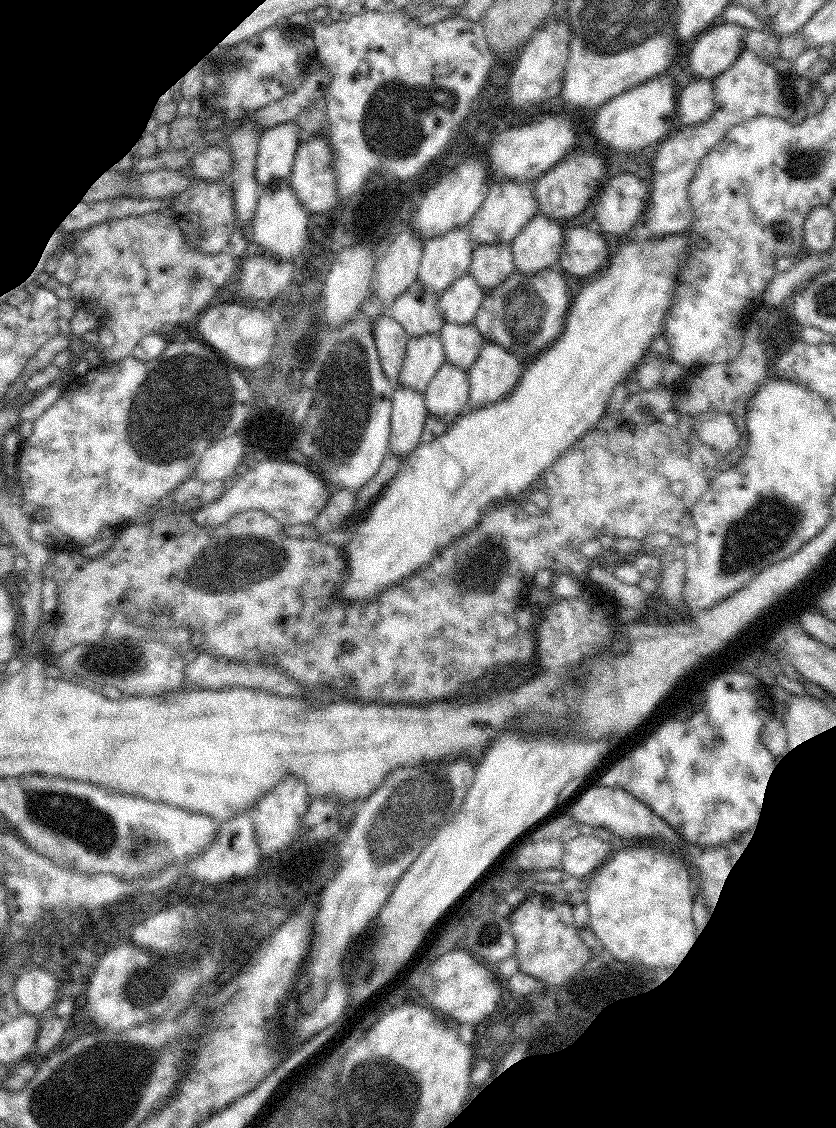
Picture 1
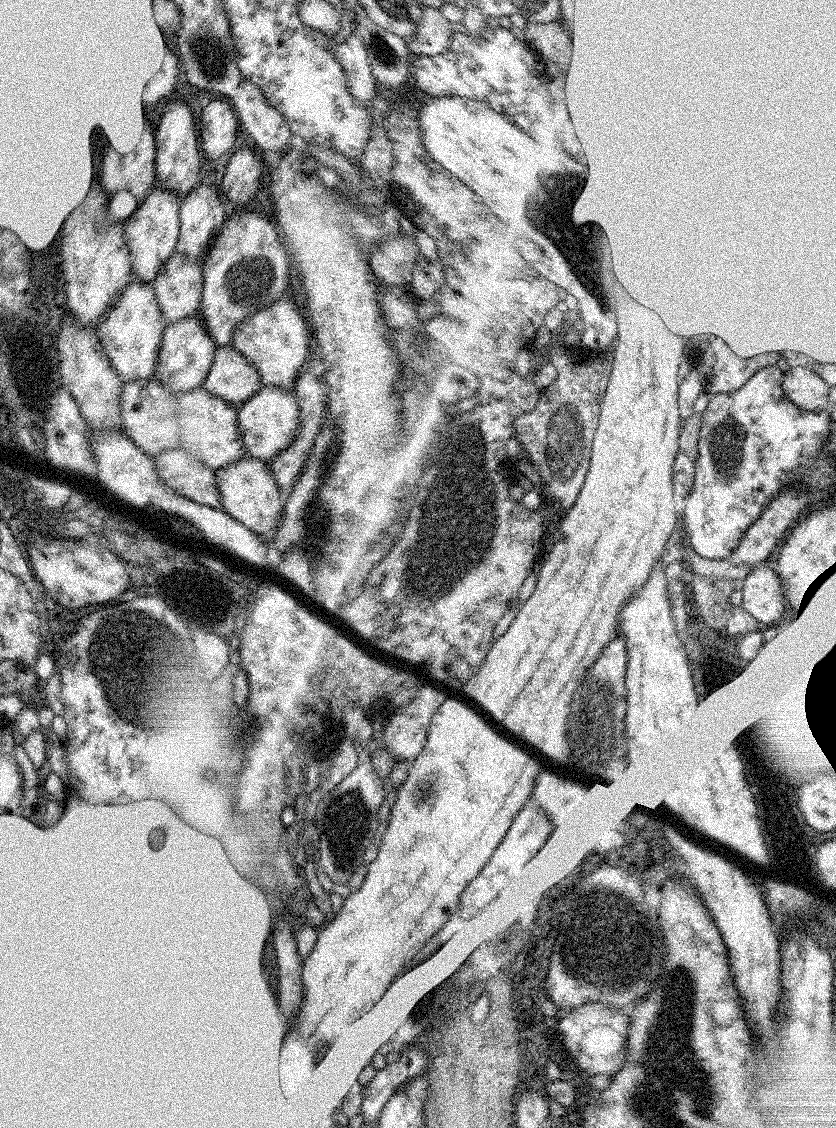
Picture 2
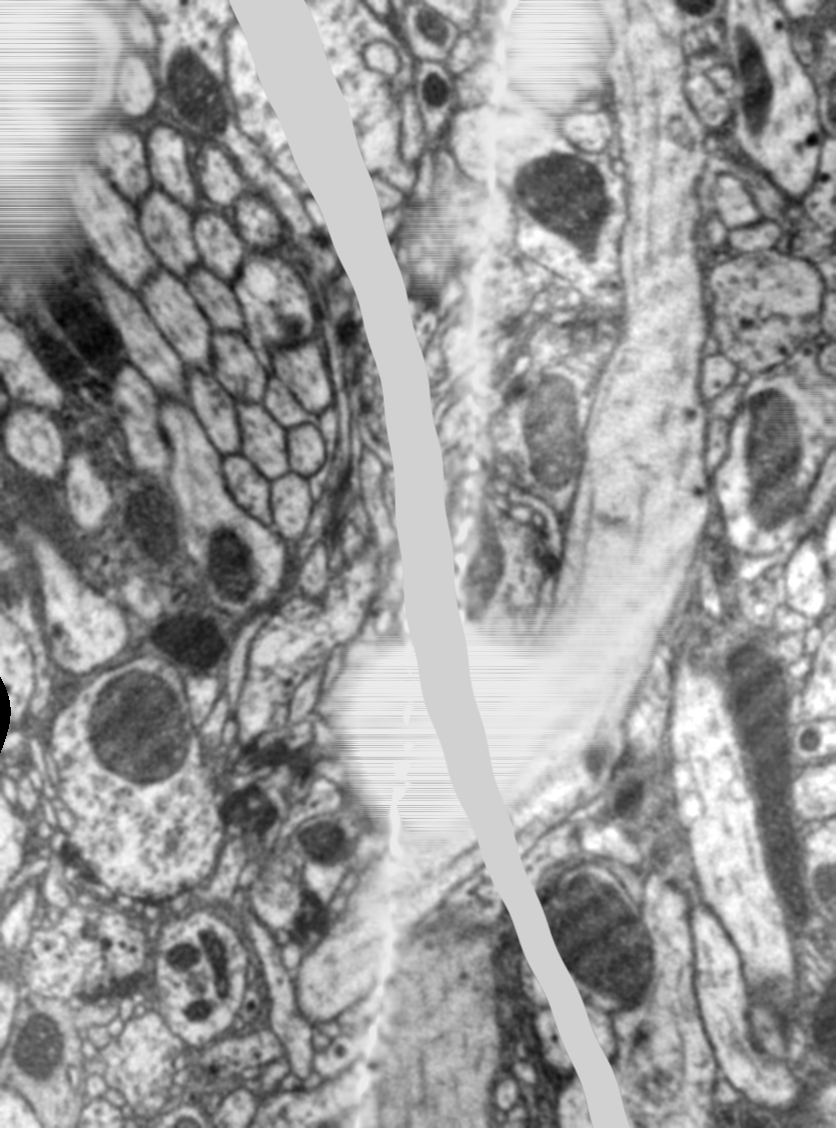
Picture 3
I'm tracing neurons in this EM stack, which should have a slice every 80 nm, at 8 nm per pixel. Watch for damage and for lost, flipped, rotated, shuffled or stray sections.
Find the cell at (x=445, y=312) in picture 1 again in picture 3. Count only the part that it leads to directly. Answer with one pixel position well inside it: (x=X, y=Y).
(x=239, y=371)

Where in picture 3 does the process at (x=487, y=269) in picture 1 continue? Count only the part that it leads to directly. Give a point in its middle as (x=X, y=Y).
(x=216, y=298)

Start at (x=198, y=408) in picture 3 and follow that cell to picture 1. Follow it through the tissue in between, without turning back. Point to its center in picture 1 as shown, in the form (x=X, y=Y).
(x=419, y=311)

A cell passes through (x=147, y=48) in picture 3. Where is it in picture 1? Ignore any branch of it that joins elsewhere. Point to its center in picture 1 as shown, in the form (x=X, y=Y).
(x=697, y=100)

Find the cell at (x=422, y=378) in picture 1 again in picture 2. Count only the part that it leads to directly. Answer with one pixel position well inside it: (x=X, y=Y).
(x=209, y=428)

